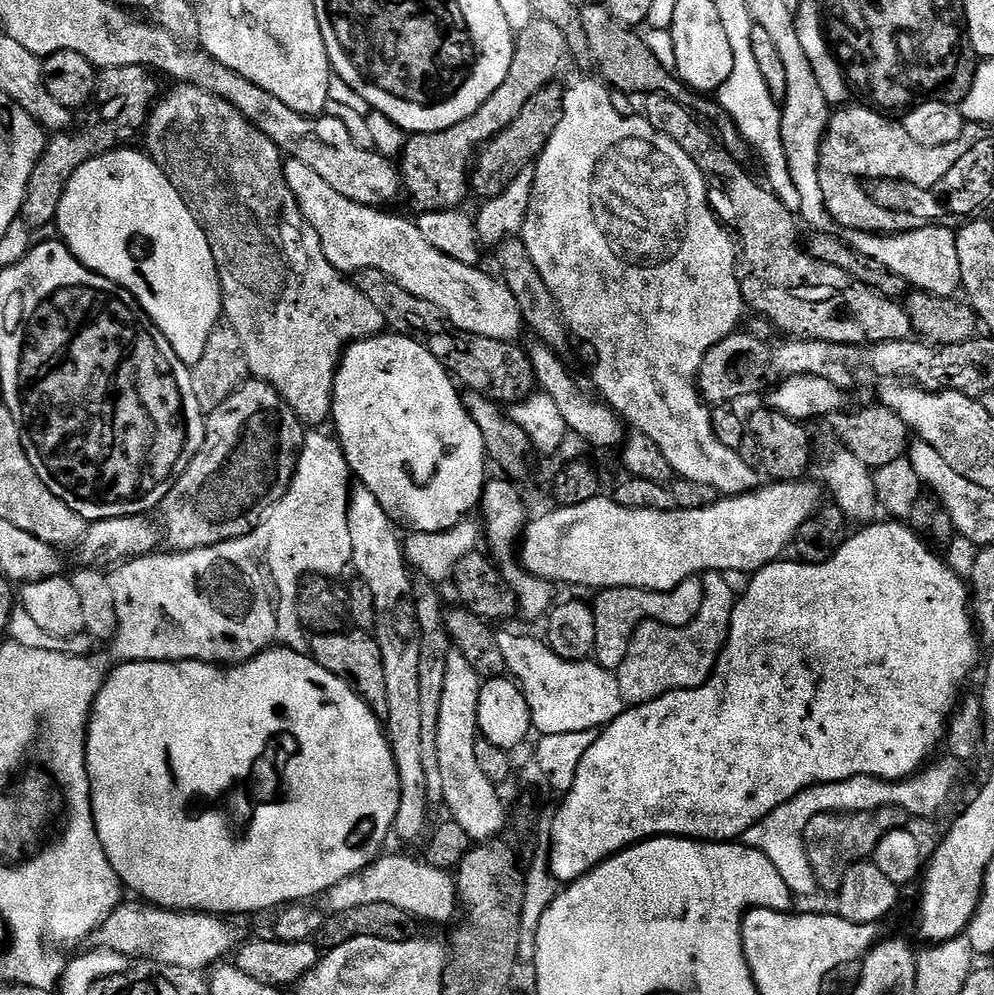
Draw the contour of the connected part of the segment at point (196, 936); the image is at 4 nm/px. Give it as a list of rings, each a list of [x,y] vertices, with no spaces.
[[[121,902],[105,918],[94,933],[95,947],[109,948],[129,958],[150,955],[160,964],[185,968],[188,972],[219,965],[227,957],[224,955],[237,947],[236,932],[227,919],[203,912],[169,912],[144,902],[135,903]]]

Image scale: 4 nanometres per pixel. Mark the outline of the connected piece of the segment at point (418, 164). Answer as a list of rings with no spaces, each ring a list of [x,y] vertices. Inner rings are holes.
[[[533,18],[530,26],[526,26],[526,30],[522,30],[516,36],[516,49],[514,50],[514,58],[510,62],[510,74],[506,78],[506,82],[502,82],[502,86],[498,86],[498,90],[494,90],[494,94],[490,94],[490,98],[486,98],[486,102],[482,102],[482,106],[478,106],[478,110],[474,110],[474,114],[470,114],[470,118],[466,118],[446,130],[413,135],[407,141],[398,160],[398,171],[403,191],[412,195],[412,204],[416,207],[417,213],[447,212],[459,209],[463,205],[460,203],[470,196],[470,169],[478,149],[489,144],[498,133],[512,125],[514,118],[518,118],[522,106],[526,106],[526,102],[530,102],[530,98],[537,95],[536,80],[559,78],[564,63],[570,60],[569,53],[565,51],[565,48],[566,40],[560,35],[558,26],[539,18]]]

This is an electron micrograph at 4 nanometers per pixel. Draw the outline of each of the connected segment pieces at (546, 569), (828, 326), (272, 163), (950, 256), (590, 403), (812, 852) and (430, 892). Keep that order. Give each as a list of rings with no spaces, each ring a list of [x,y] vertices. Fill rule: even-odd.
[[[768,482],[768,485],[757,487],[751,492],[743,492],[740,496],[726,496],[719,498],[713,504],[707,504],[705,508],[695,508],[686,510],[685,508],[673,507],[667,512],[662,510],[650,510],[647,506],[632,508],[628,504],[620,504],[614,498],[606,498],[607,495],[601,494],[590,498],[590,502],[582,502],[582,506],[570,506],[562,508],[553,507],[553,512],[548,512],[545,516],[540,516],[531,521],[525,527],[522,543],[518,548],[518,559],[530,574],[538,578],[547,580],[553,585],[559,584],[577,584],[580,588],[592,588],[591,590],[603,590],[606,588],[641,588],[645,592],[668,592],[674,590],[683,580],[691,580],[699,577],[705,572],[725,572],[726,570],[742,570],[749,574],[755,574],[760,569],[765,568],[767,564],[775,564],[777,560],[789,551],[790,545],[795,541],[798,530],[802,522],[806,522],[821,507],[819,483],[808,484],[809,482]]]
[[[650,92],[643,97],[642,116],[650,122],[650,126],[654,126],[662,134],[666,134],[674,142],[678,142],[678,146],[682,146],[682,150],[686,150],[686,154],[690,154],[690,158],[698,166],[698,170],[704,175],[704,180],[708,184],[708,202],[712,206],[713,212],[716,213],[721,224],[728,229],[729,233],[738,241],[736,250],[736,277],[740,283],[740,292],[744,296],[744,303],[749,309],[756,311],[757,317],[768,321],[769,325],[781,328],[782,331],[788,332],[792,338],[807,338],[809,340],[824,340],[828,344],[854,344],[857,346],[867,346],[870,344],[881,344],[882,342],[890,342],[891,340],[907,340],[913,335],[912,323],[908,317],[907,307],[900,300],[891,300],[882,294],[878,294],[870,286],[866,286],[862,282],[858,282],[854,278],[850,278],[850,274],[846,274],[842,270],[838,270],[838,266],[826,266],[826,262],[818,262],[818,258],[814,258],[807,250],[802,247],[802,240],[796,237],[796,224],[798,220],[793,213],[786,210],[786,206],[782,206],[782,202],[759,179],[752,180],[752,176],[700,125],[701,121],[692,115],[691,110],[686,106],[682,106],[674,98],[664,95],[663,92]]]
[[[177,83],[168,93],[161,95],[152,105],[148,113],[148,123],[142,133],[142,140],[145,140],[146,151],[152,157],[152,161],[170,178],[174,190],[186,202],[186,206],[194,214],[194,218],[202,226],[206,238],[210,242],[210,250],[214,254],[216,269],[220,275],[220,291],[224,298],[223,315],[227,323],[238,334],[242,342],[242,350],[246,354],[249,373],[255,379],[264,380],[267,384],[282,394],[285,402],[292,407],[294,414],[305,425],[320,426],[323,420],[327,421],[332,415],[332,387],[336,377],[336,369],[340,367],[340,358],[344,355],[345,348],[353,344],[355,340],[365,340],[371,336],[379,336],[385,331],[386,325],[382,313],[378,311],[374,302],[362,294],[362,290],[356,288],[355,283],[345,273],[340,272],[332,265],[330,258],[326,258],[326,250],[322,250],[322,242],[318,238],[318,230],[306,222],[302,210],[296,201],[296,195],[290,190],[290,186],[284,177],[284,161],[280,147],[274,143],[269,136],[264,134],[258,126],[246,119],[238,109],[230,102],[226,102],[221,96],[210,94],[193,84]]]
[[[948,226],[911,228],[909,232],[895,234],[848,232],[846,243],[854,250],[858,250],[858,254],[866,254],[866,258],[882,262],[886,270],[894,270],[898,278],[906,278],[906,282],[913,289],[929,292],[935,296],[955,297],[962,288],[956,232],[944,227]]]
[[[536,342],[533,348],[527,349],[528,357],[532,363],[532,369],[536,375],[536,383],[539,391],[545,396],[554,398],[554,406],[558,406],[558,414],[566,422],[569,433],[574,437],[581,436],[588,444],[593,444],[596,448],[619,449],[624,440],[624,433],[620,430],[621,419],[591,391],[580,385],[580,380],[564,365],[564,360],[559,351],[549,348],[543,342]]]
[[[894,806],[876,808],[872,812],[823,812],[810,818],[810,822],[806,822],[804,845],[817,885],[824,890],[839,889],[848,867],[860,860],[869,859],[881,838],[899,828],[908,828],[909,824],[907,810]]]
[[[381,854],[376,861],[350,878],[342,878],[338,886],[330,886],[319,897],[318,904],[325,913],[333,914],[344,910],[357,909],[358,906],[386,902],[398,906],[417,921],[433,920],[436,924],[448,924],[456,916],[458,908],[458,887],[451,871],[438,868],[431,862],[423,864],[420,860],[411,860],[408,856],[388,856]]]

